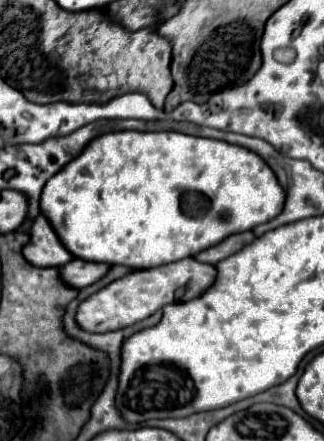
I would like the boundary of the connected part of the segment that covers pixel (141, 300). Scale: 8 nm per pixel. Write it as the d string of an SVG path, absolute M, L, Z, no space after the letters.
M192 257L176 261L176 263L144 269L144 271L134 271L134 273L110 283L108 287L100 289L90 299L86 299L78 309L76 321L86 331L124 329L128 325L134 325L134 323L150 317L152 313L156 313L158 309L162 309L168 303L184 303L184 301L200 297L202 293L206 293L212 287L214 279L216 279L216 267L208 265L208 263L200 263Z

